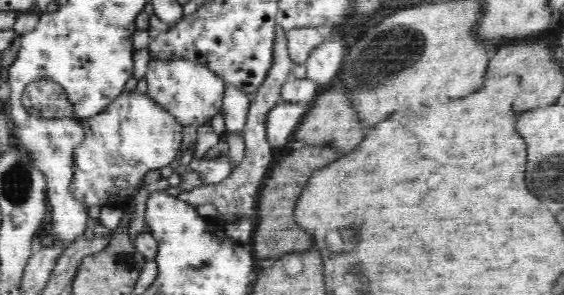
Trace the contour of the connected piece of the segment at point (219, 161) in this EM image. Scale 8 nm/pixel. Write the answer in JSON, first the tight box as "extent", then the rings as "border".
{"extent":[189,143,234,184],"border":[[[195,143],[189,146],[192,150],[192,161],[189,164],[190,170],[197,172],[205,184],[214,184],[228,178],[234,169],[234,165],[227,154],[220,155],[213,151],[206,158],[195,158]]]}

